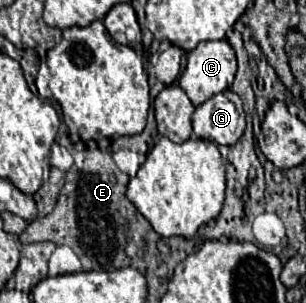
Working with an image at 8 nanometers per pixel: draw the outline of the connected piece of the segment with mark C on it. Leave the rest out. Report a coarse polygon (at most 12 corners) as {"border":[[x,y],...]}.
{"border":[[225,39],[187,55],[179,85],[193,105],[225,91],[237,71]]}

